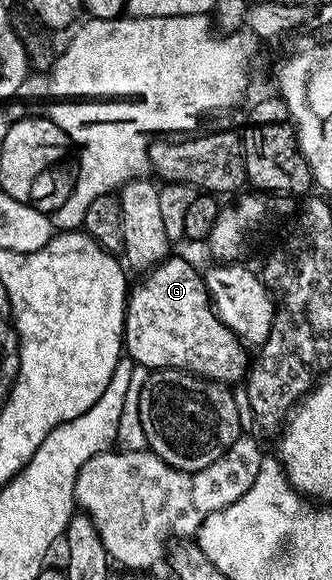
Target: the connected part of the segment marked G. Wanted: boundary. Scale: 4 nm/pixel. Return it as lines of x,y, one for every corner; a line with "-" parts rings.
169,255
155,269
151,270
149,277
152,277
149,281
140,281
137,285
135,282
131,286
128,295
128,308
124,311
124,349
127,356
131,357
135,364
144,365
150,371
157,369
187,369
189,373
206,377
209,381
219,381
221,383
233,383
232,381
243,382
250,368
250,353
249,357
247,353
249,350
246,348
245,342
236,336
236,332
225,321
221,321
220,316
212,308
212,298
208,296
208,288
204,282
204,273
201,270
196,270
186,258

